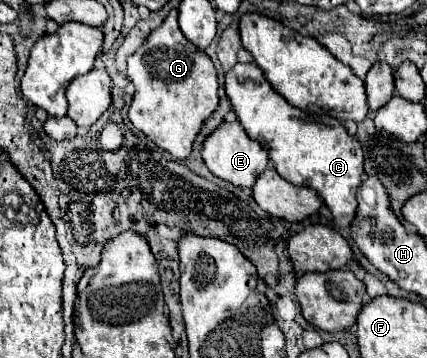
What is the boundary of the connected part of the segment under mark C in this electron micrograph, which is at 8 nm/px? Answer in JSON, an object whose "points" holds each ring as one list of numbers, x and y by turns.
{"points":[[236,64,226,72,226,94,246,134,264,144,278,174,296,184,314,188,334,216,338,228,348,228,356,216,356,190,364,174,364,152,344,124,332,116,312,118,288,104,266,80,256,64]]}

